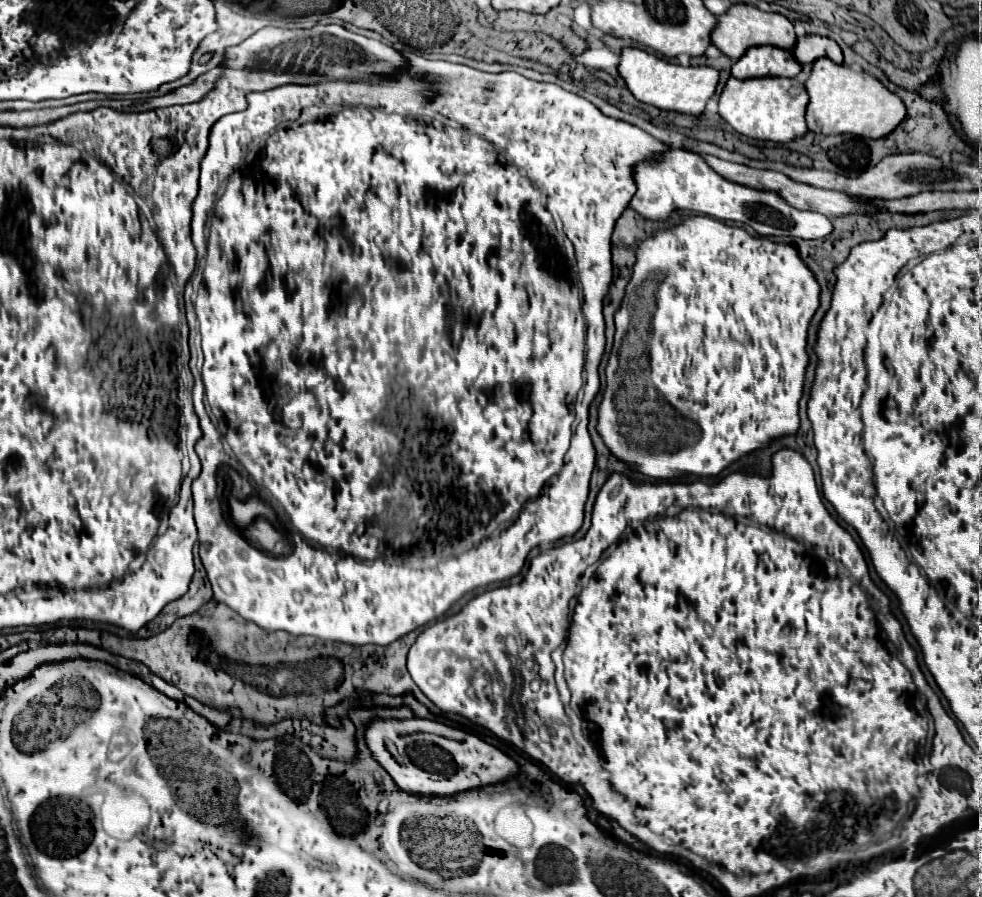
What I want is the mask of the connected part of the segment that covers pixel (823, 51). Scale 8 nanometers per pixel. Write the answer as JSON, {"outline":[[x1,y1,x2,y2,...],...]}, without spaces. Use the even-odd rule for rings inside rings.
{"outline":[[807,34,807,36,797,38,793,54,801,64,813,62,821,56,827,56,837,64,843,62,843,54,841,54,841,48,837,46,837,42,831,38,825,38,825,36,809,36]]}

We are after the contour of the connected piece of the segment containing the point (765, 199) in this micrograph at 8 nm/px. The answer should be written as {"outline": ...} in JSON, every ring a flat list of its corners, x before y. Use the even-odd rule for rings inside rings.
{"outline":[[671,150,667,152,659,162,653,164,637,164,633,170,635,176,635,184,637,184,637,192,631,198,629,206,639,214,645,216,645,220,653,220,653,222,663,222,667,218,671,218,675,208,689,208,691,212,697,214,705,214,711,218,717,218,721,222,741,222,741,224,749,224,759,236,769,236,769,238,777,238,777,236,795,236,795,238,805,238,805,240,817,240,827,236,833,226,829,222,827,216,819,214,819,212,809,212,809,210,797,210,789,204,785,204,785,200,781,200,781,196,777,196,777,192,761,192,757,188,745,188,741,184,731,184,731,180,725,180,721,174,713,172,713,168,709,168,709,164,705,164,701,154,695,152,687,152,687,150]]}

